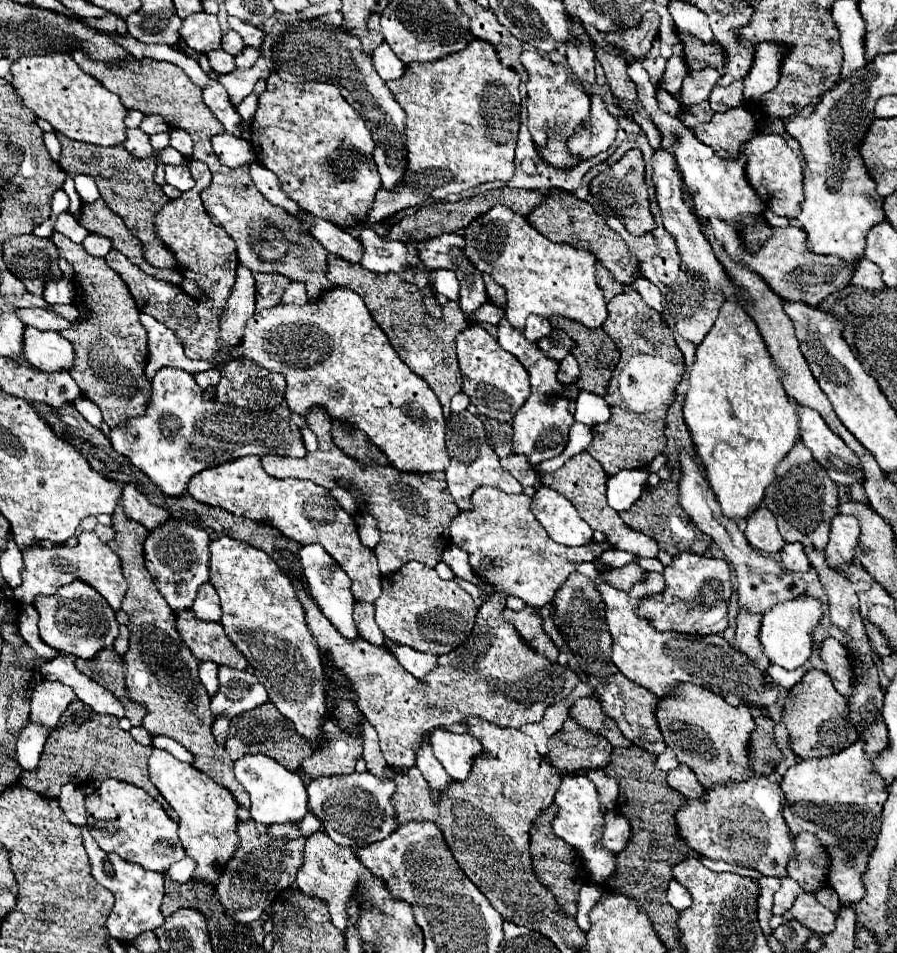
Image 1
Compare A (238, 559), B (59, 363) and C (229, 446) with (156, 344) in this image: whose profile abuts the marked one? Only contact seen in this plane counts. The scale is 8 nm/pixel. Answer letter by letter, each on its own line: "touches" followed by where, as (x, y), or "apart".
A: apart
B: apart
C: touches (172, 367)

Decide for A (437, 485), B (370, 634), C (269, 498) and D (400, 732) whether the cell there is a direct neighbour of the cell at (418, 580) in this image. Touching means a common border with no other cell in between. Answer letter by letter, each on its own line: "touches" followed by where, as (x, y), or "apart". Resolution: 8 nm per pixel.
A: touches (408, 562)
B: touches (377, 623)
C: touches (381, 591)
D: touches (465, 639)

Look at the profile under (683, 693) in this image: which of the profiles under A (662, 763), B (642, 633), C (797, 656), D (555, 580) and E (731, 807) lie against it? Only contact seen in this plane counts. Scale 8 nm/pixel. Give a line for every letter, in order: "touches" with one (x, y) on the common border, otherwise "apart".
A: touches (674, 754)
B: touches (705, 688)
C: apart
D: apart
E: touches (729, 780)

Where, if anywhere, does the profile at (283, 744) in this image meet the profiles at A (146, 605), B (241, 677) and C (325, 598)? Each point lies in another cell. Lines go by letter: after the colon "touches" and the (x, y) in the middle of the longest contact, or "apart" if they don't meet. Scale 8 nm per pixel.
A: touches (228, 755)
B: touches (249, 710)
C: apart

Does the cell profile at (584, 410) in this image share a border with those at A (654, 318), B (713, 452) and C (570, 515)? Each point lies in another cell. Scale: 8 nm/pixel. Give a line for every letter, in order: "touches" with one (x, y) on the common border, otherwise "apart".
A: touches (609, 413)
B: apart
C: apart

